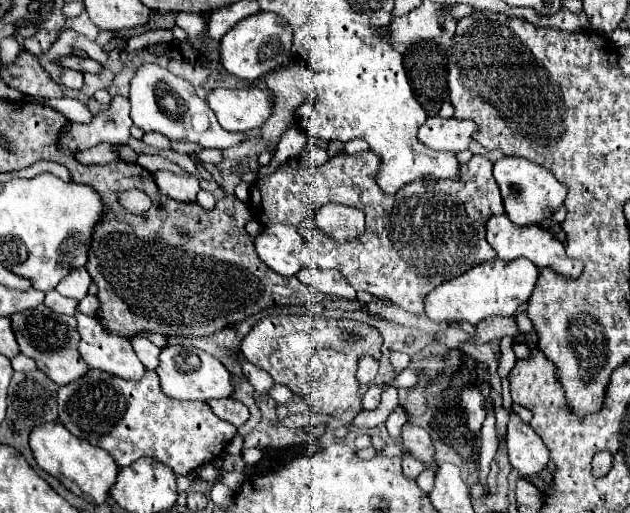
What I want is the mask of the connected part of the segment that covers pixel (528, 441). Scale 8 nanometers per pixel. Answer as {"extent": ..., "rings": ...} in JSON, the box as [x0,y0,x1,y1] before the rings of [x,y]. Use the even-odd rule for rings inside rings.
{"extent":[505,414,549,476],"rings":[[[511,414],[505,442],[509,462],[521,476],[535,476],[547,468],[549,450],[545,448],[541,436],[515,414]]]}

